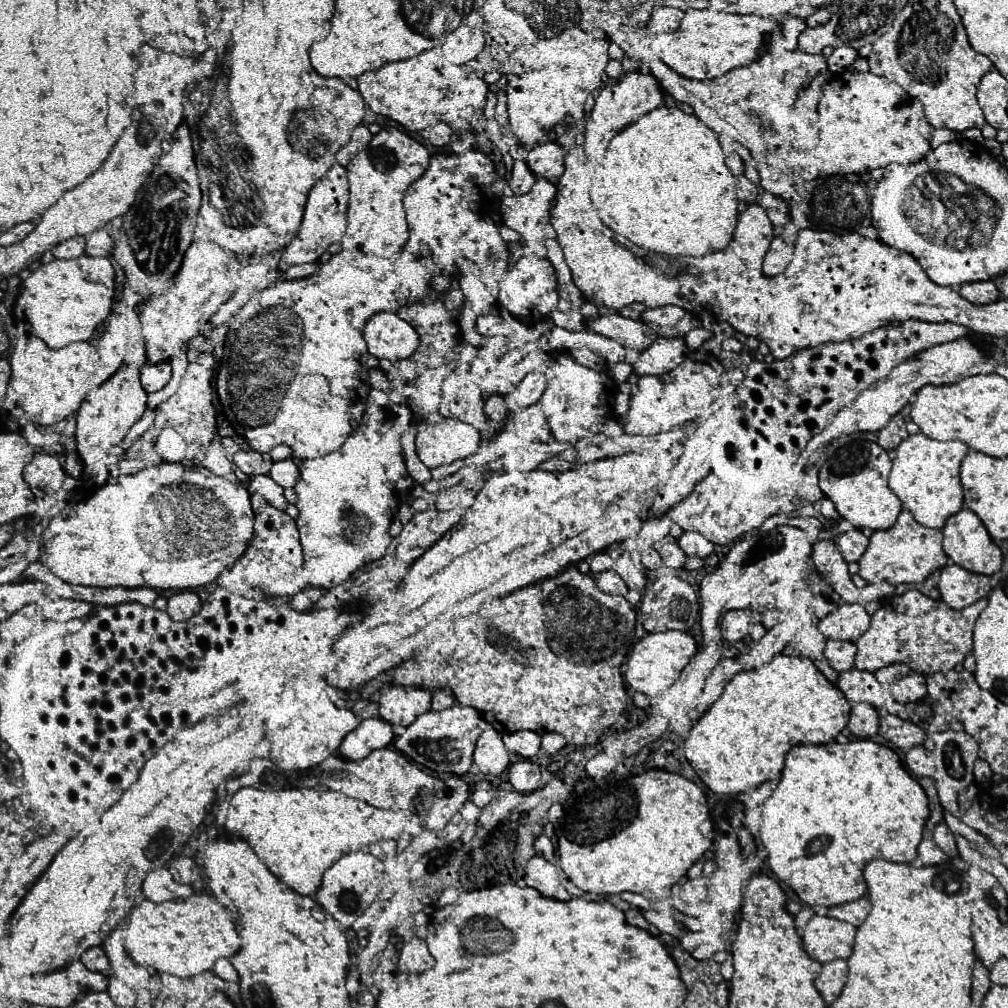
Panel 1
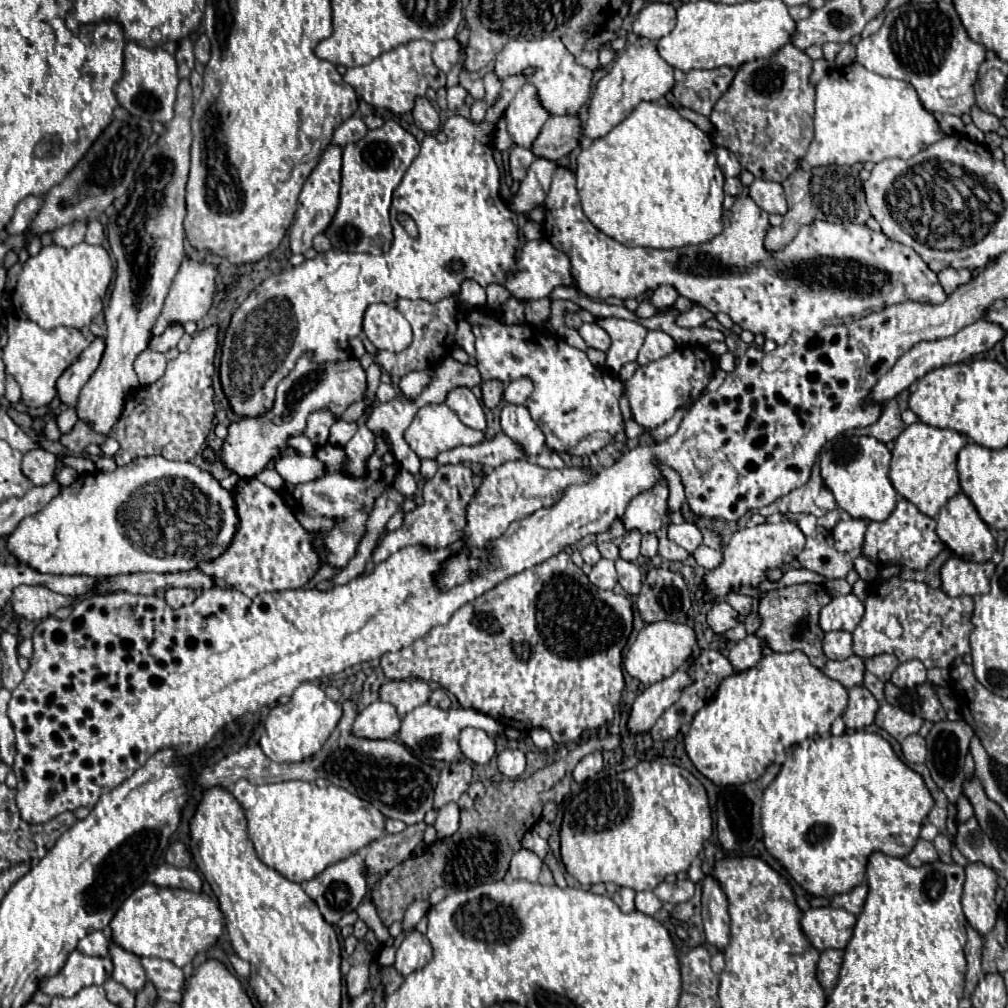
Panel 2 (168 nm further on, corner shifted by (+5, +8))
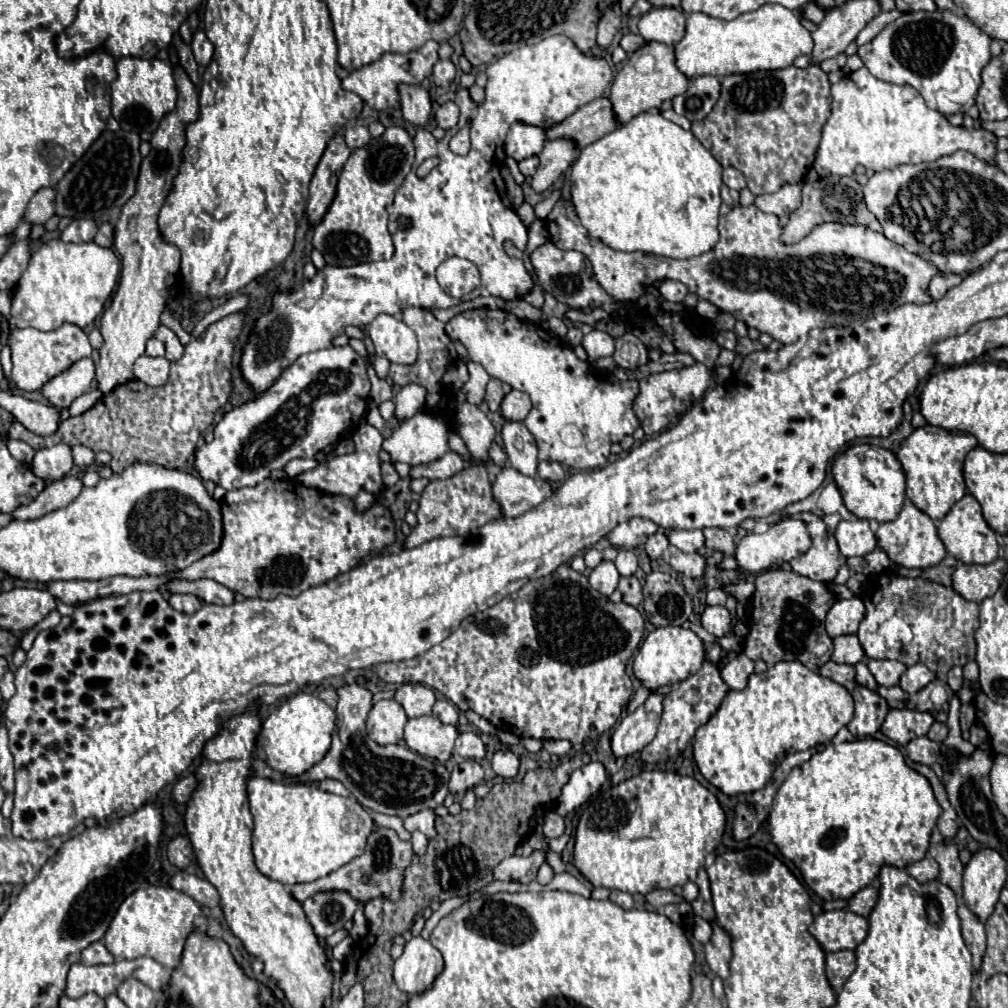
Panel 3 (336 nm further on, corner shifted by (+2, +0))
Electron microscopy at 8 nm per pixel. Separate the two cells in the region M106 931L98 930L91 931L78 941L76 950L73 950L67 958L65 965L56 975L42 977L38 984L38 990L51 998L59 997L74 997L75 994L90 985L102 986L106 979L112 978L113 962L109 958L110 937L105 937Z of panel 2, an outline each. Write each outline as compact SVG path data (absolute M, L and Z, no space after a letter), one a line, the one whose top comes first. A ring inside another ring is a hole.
M91 931L78 941L76 951L85 955L107 957L109 955L110 937L105 937L106 931Z
M73 950L56 975L42 977L38 990L51 998L74 997L83 987L104 985L106 979L112 978L113 968L109 956L101 958Z

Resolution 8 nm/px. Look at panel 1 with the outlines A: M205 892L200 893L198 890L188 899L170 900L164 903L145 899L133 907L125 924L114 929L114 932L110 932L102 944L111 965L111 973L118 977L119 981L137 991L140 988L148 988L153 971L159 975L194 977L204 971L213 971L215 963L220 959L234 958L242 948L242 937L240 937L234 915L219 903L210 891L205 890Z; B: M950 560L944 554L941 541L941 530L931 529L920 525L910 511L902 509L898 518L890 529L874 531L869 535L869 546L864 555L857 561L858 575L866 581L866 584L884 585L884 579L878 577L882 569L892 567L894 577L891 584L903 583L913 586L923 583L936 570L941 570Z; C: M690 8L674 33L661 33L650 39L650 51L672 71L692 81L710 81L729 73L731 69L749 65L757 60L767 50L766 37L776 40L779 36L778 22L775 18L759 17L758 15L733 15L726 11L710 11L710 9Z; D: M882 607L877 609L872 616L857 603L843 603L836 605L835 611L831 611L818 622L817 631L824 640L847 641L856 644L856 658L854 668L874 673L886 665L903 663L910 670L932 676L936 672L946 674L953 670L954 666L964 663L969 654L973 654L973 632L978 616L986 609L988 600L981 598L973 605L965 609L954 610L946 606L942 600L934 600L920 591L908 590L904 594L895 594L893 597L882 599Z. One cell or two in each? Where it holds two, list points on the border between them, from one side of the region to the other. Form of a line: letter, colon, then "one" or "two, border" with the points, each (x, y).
A: two, border (123, 926), (123, 945), (127, 952), (136, 962), (147, 966), (152, 971)
B: one
C: one
D: two, border (871, 616), (870, 626), (855, 643)

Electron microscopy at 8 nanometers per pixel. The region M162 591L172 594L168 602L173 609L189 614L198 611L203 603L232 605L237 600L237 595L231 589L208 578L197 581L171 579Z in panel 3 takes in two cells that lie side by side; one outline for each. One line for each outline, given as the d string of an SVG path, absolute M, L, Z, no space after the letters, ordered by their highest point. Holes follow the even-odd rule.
M208 578L187 581L186 579L171 579L162 591L171 594L185 593L196 595L200 601L207 604L232 605L237 600L237 595L225 585L220 585Z
M174 593L168 599L169 605L180 611L182 613L192 614L200 607L202 607L203 602L196 597L196 595L185 594L185 593Z

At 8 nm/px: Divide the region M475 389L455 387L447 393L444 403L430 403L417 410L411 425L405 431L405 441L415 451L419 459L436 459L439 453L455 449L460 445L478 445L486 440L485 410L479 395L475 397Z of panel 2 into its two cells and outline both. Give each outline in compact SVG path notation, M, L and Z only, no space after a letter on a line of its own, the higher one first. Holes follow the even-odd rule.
M455 387L447 393L444 403L467 427L478 431L487 431L485 414L488 415L488 411L485 410L479 395L475 397L473 392L476 392L475 389L469 387Z
M445 403L424 405L417 410L416 414L411 425L405 431L405 441L421 460L436 459L439 453L455 449L460 445L478 445L487 438L486 431L478 431L467 427Z

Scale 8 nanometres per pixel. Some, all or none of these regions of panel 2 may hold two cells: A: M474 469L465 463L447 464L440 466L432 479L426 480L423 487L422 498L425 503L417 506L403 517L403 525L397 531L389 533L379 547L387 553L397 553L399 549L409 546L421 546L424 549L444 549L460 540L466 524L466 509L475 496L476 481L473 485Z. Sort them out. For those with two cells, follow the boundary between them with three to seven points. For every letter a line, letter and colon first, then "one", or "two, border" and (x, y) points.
A: one

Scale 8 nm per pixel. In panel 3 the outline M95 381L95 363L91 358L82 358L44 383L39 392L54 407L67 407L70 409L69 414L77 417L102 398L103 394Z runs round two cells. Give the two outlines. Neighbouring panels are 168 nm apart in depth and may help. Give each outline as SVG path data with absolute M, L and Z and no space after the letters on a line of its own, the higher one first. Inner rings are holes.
M82 358L44 383L39 392L54 407L69 408L72 401L93 388L95 381L95 363L91 358Z
M94 384L93 388L89 389L87 393L83 393L83 395L77 397L75 401L72 401L69 407L69 414L74 417L82 415L82 413L91 409L102 396L103 394L99 387Z

